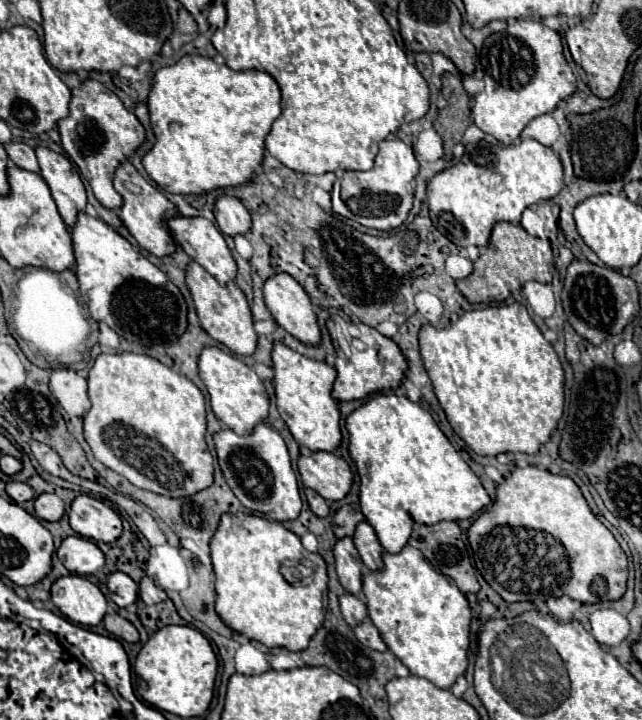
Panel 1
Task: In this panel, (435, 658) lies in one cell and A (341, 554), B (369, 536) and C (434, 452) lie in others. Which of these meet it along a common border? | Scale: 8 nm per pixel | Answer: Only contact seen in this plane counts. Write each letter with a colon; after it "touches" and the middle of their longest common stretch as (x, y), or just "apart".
A: touches (361, 581)
B: touches (380, 568)
C: touches (396, 552)

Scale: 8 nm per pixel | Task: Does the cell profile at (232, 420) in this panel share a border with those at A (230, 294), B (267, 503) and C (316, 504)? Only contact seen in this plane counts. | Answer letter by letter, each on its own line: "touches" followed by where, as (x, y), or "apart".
A: touches (232, 352)
B: touches (240, 434)
C: apart

